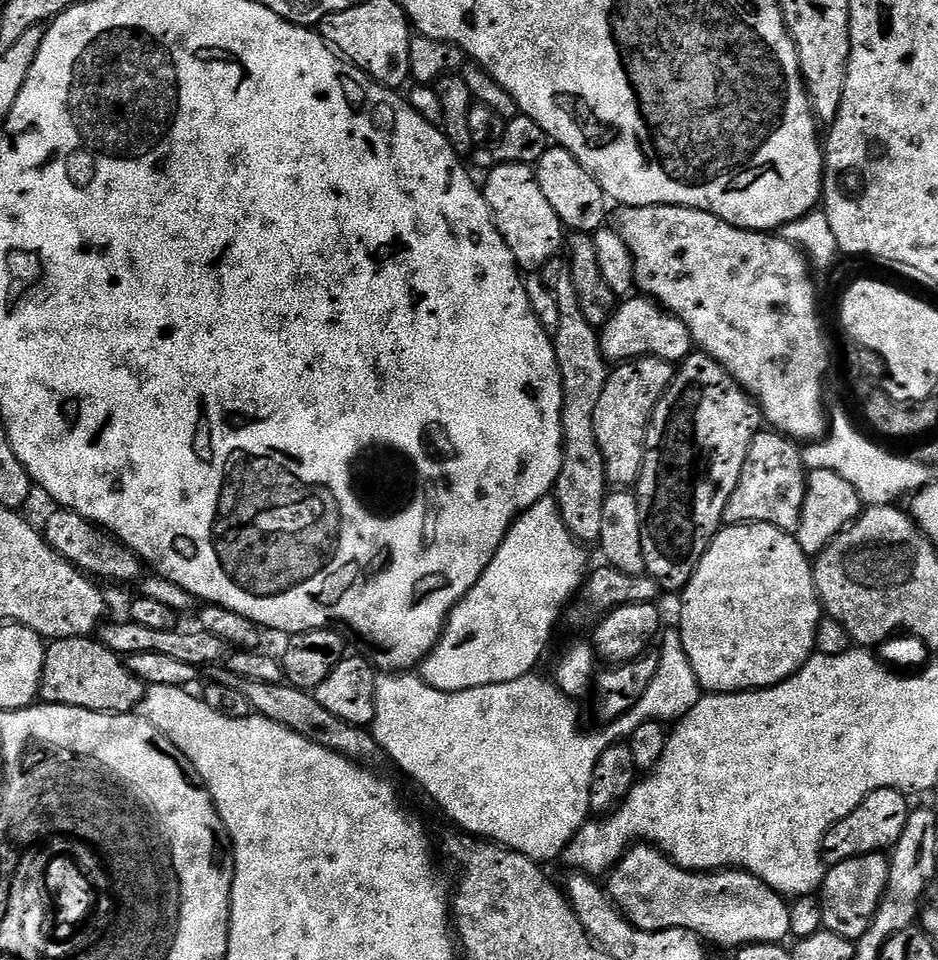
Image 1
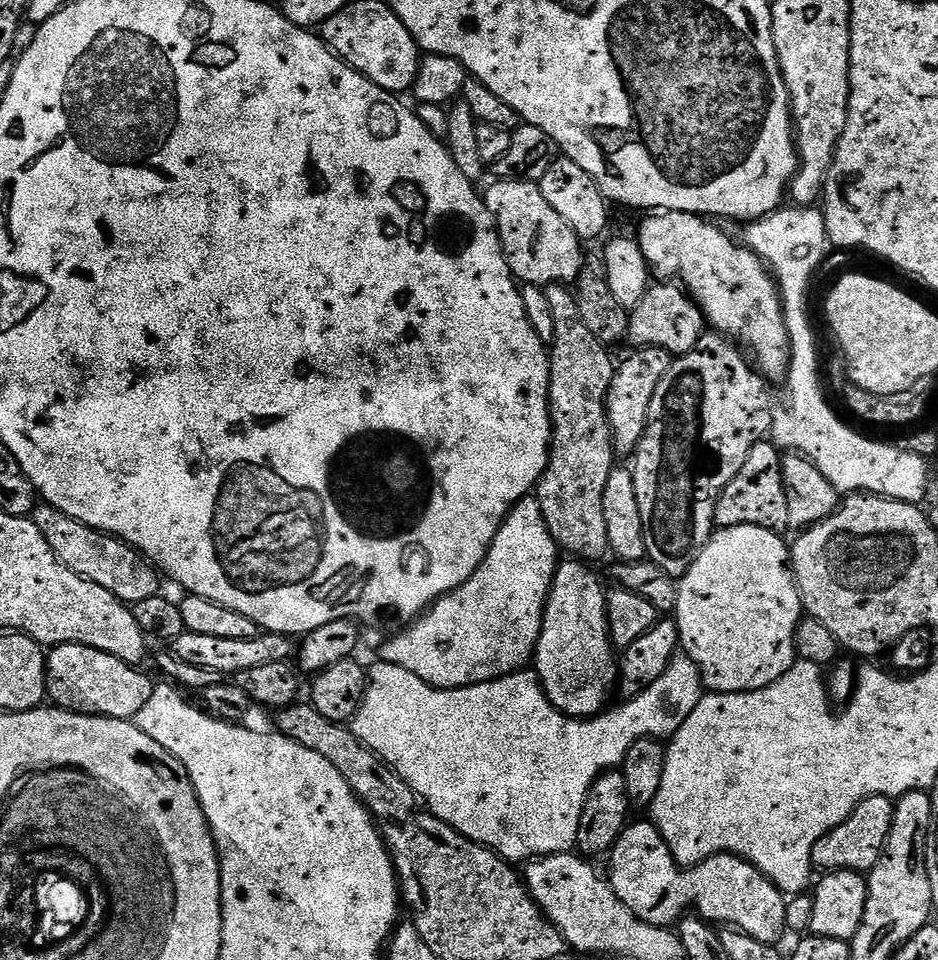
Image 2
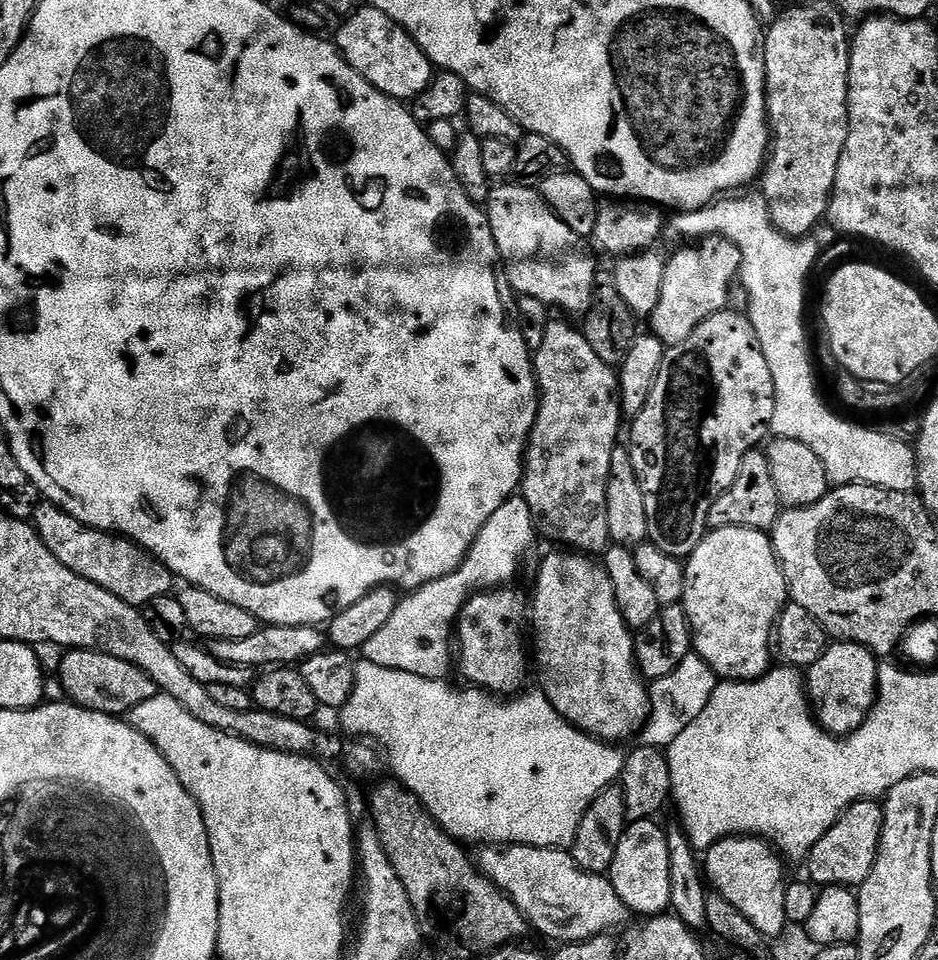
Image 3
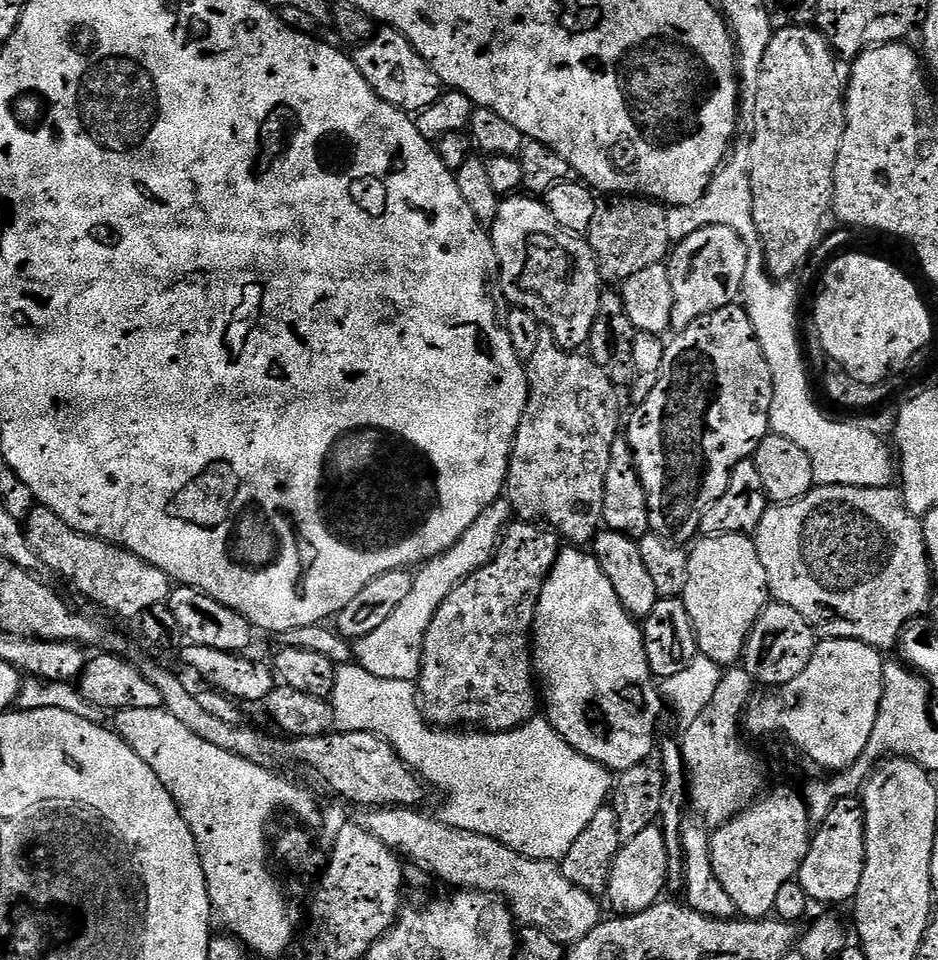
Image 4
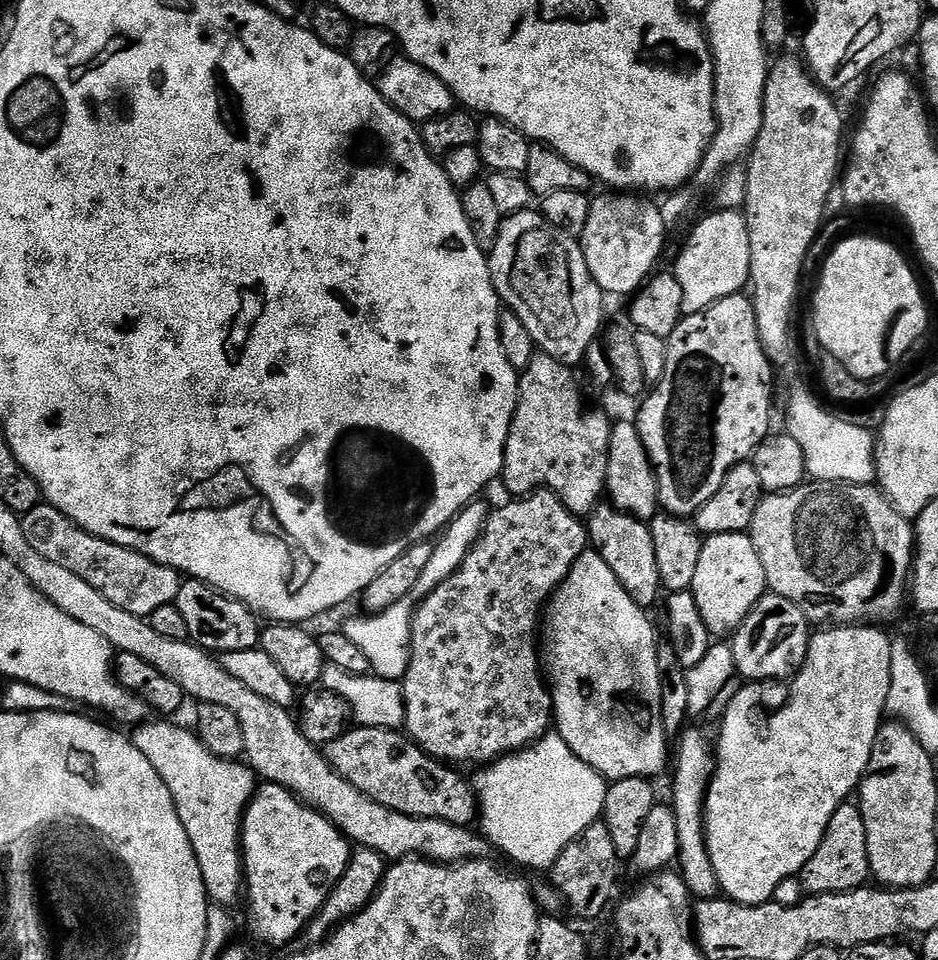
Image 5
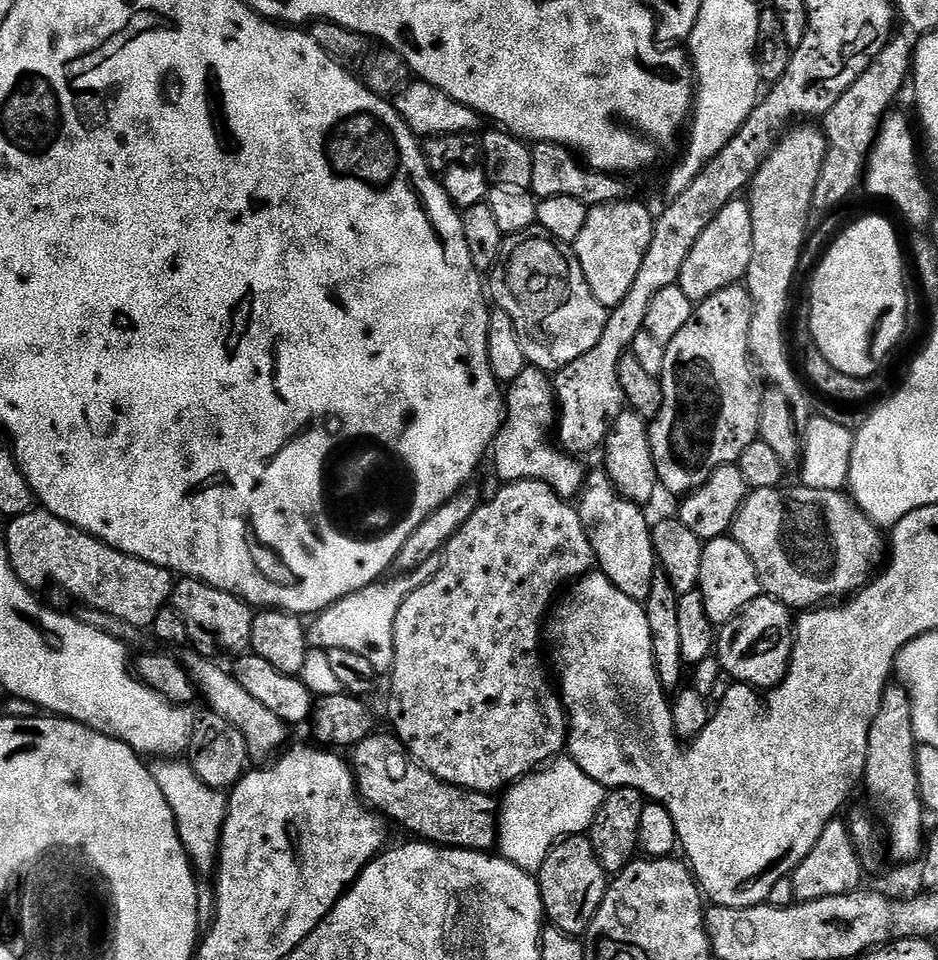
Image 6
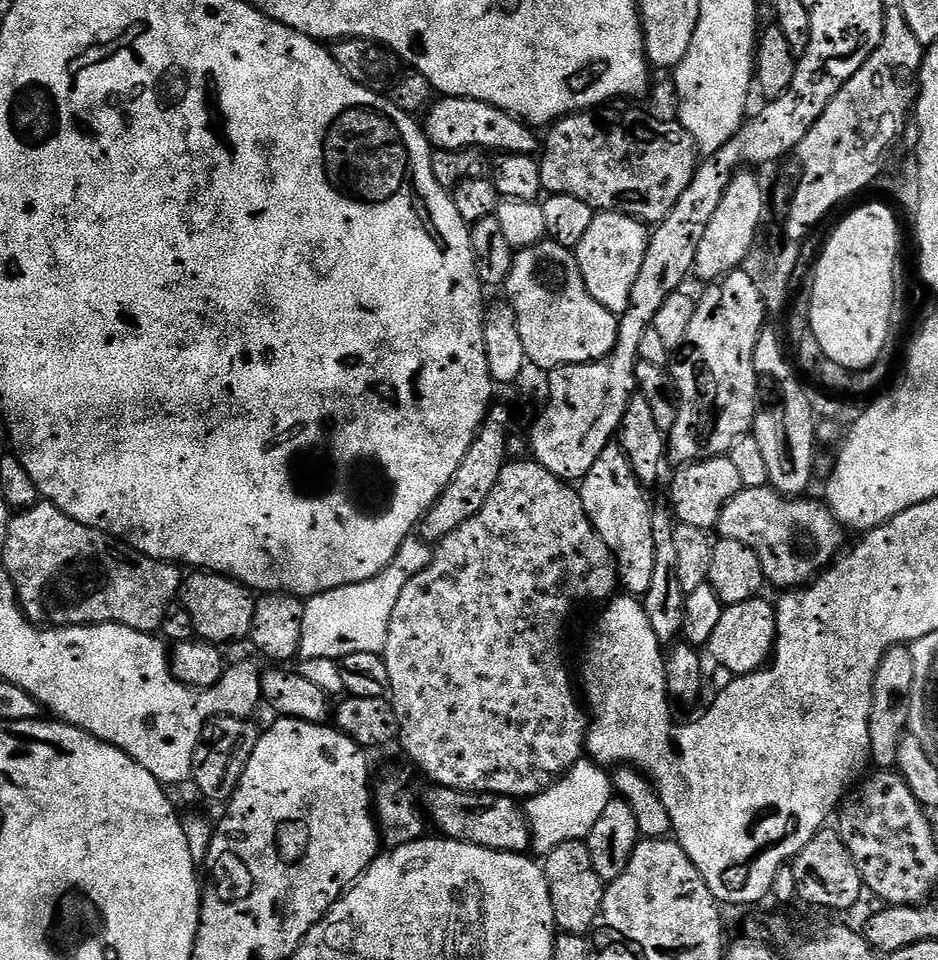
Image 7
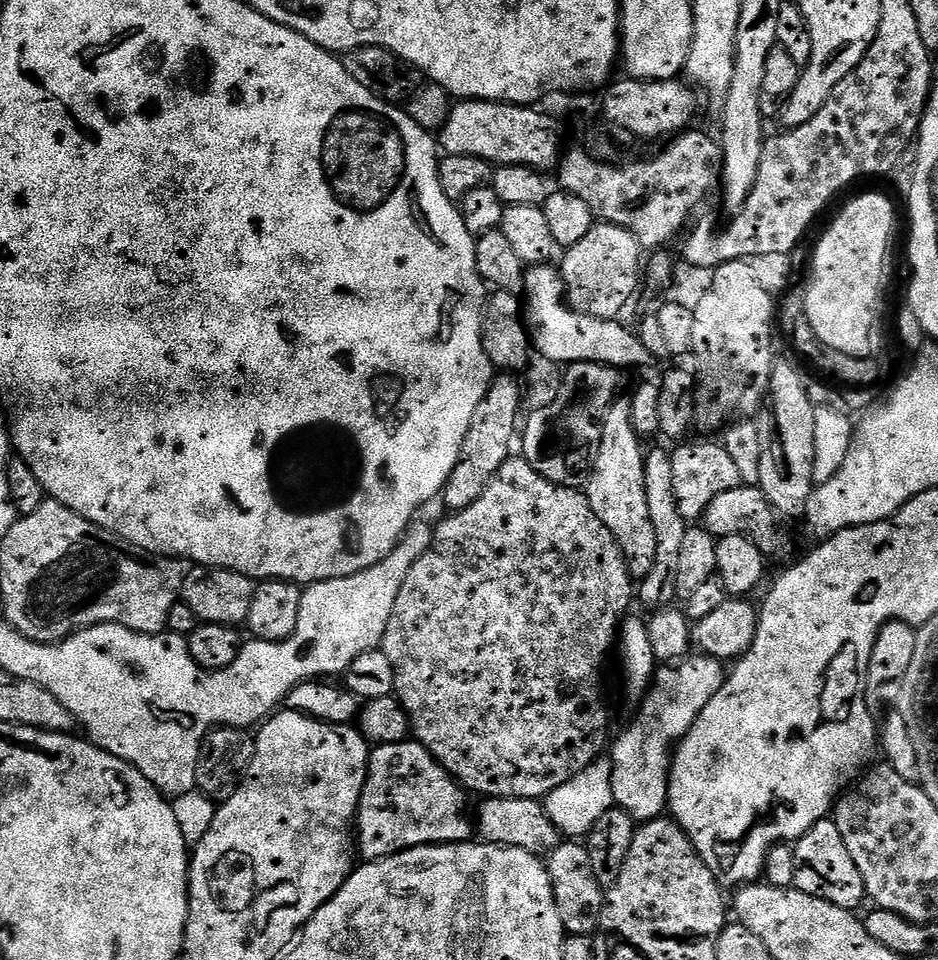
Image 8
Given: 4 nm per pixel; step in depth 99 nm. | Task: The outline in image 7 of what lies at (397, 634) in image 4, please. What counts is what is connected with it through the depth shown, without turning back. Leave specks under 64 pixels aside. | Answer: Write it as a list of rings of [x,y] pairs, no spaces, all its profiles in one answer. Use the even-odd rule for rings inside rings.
[[[409,538],[387,568],[374,578],[307,597],[302,614],[299,659],[339,661],[359,652],[383,653],[390,618],[394,614],[394,606],[398,606],[398,598],[406,582],[426,567],[433,555],[433,549],[425,541]]]

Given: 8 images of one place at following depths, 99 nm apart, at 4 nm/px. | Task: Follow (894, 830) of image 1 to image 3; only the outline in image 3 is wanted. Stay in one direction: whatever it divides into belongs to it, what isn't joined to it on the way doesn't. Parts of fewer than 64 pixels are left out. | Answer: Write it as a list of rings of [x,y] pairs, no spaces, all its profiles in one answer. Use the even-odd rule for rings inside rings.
[[[879,799],[854,802],[810,850],[806,861],[807,879],[816,886],[859,889],[866,878],[870,878],[870,870],[874,870],[883,825],[884,810]]]

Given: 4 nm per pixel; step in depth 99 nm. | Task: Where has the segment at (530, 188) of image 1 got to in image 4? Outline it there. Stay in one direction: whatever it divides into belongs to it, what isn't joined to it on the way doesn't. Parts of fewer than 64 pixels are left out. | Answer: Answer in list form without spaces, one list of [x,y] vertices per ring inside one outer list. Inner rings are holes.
[[[528,194],[501,199],[490,235],[496,251],[498,284],[500,280],[509,305],[530,310],[556,337],[557,344],[569,350],[583,349],[596,321],[602,291],[600,264],[587,239],[558,226],[543,199]]]

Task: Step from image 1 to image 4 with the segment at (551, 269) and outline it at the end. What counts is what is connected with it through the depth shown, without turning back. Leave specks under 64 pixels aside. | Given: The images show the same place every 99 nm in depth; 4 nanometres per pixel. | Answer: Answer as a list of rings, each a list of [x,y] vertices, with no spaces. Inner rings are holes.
[[[551,334],[541,335],[538,350],[526,362],[528,373],[528,401],[522,422],[516,431],[512,443],[512,453],[508,459],[508,482],[506,499],[512,503],[512,511],[519,519],[529,522],[546,522],[557,536],[563,538],[572,546],[588,546],[596,539],[604,524],[604,499],[606,498],[606,470],[610,466],[610,450],[622,432],[622,416],[620,420],[620,396],[616,384],[606,378],[602,366],[593,362],[591,355],[580,350],[569,350],[556,343],[556,337]]]

